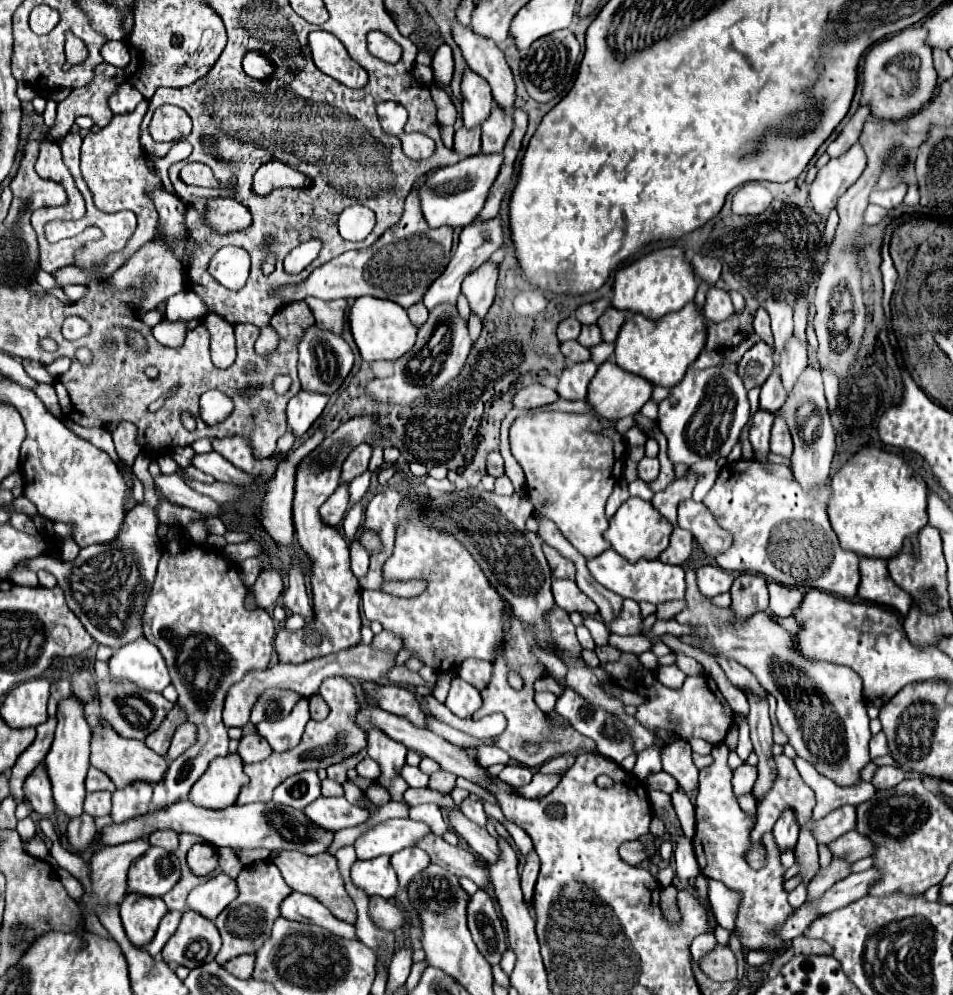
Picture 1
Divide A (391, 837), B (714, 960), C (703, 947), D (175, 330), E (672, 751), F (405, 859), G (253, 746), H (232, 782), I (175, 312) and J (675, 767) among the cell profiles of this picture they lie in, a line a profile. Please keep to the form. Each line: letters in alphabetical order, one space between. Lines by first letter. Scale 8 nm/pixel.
A
B
C
D
E J
F
G
H
I

